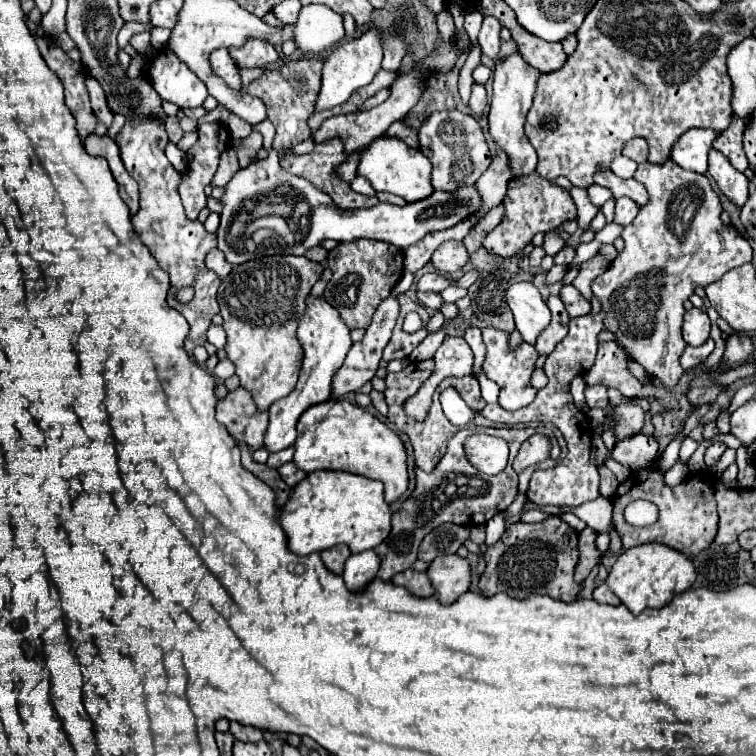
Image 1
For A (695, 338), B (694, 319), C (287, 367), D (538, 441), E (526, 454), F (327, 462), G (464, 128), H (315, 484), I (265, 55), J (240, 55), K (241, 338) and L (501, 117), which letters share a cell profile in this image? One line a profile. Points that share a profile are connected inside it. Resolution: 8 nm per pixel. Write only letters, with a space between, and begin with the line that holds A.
A B
C K
D E
F
G
H
I J
L

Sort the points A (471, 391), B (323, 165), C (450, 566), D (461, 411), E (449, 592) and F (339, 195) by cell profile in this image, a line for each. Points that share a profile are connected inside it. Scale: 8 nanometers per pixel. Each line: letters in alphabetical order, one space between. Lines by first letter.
A
B F
C E
D

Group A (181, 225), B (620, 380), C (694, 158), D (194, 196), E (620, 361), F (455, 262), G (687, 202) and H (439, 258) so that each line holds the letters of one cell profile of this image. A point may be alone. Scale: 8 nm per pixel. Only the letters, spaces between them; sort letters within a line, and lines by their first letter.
A
B E
C
D
F H
G

